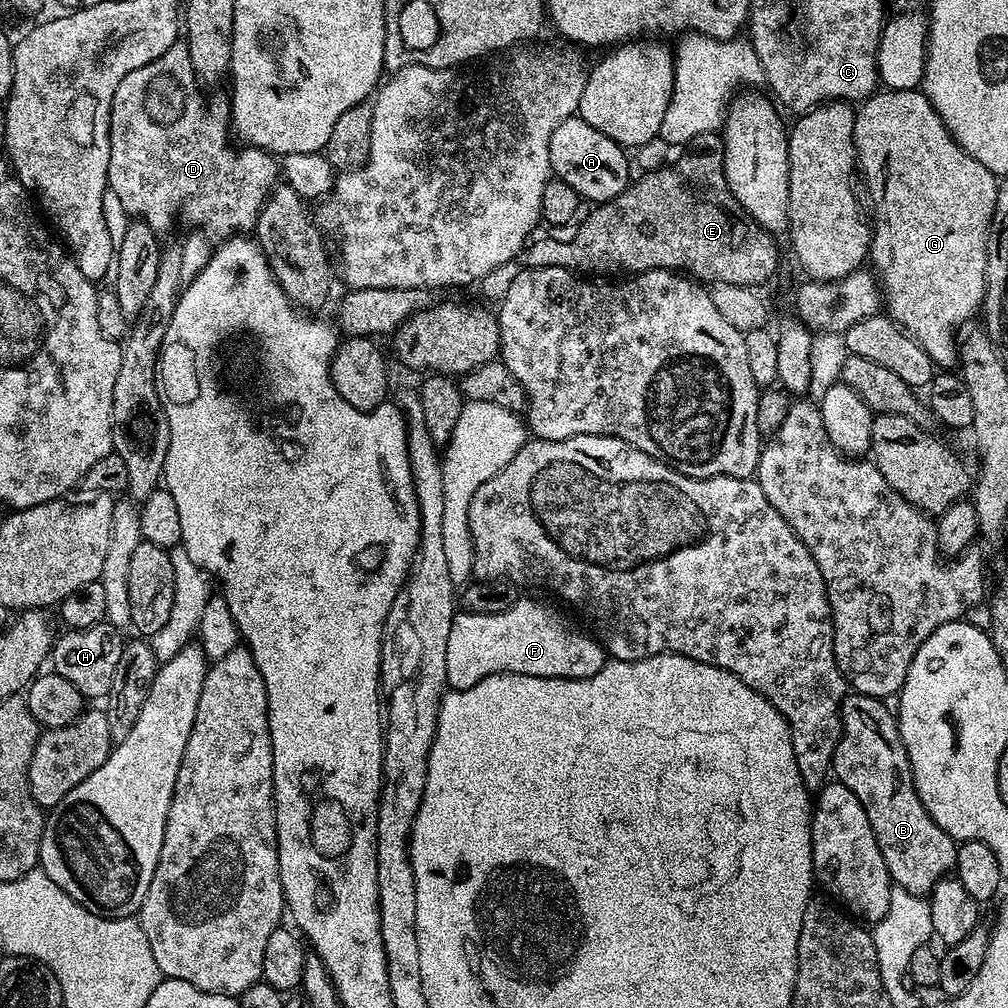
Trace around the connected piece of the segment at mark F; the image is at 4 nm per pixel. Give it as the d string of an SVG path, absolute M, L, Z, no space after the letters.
M517 599L510 610L502 614L470 614L460 610L453 615L450 639L446 642L446 678L448 688L461 692L487 676L497 676L499 672L509 672L515 676L541 676L542 678L562 678L581 680L598 674L605 666L606 653L599 639L575 632L554 609L540 600Z

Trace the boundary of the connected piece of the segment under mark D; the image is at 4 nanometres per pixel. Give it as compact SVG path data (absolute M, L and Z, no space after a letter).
M177 42L170 46L160 58L154 58L146 66L138 66L138 70L130 70L122 82L118 82L118 90L114 90L114 102L110 110L110 166L108 167L108 187L118 194L118 199L122 201L122 210L126 210L129 217L144 220L153 228L157 234L164 234L164 231L175 222L176 216L181 216L186 223L192 224L197 229L203 230L209 237L231 238L237 234L248 234L255 229L258 222L258 216L262 206L268 201L268 196L278 183L278 177L281 175L282 168L278 163L277 157L271 152L263 152L261 148L251 146L240 146L235 152L228 145L228 136L230 137L230 104L227 99L212 100L208 108L204 105L204 96L202 85L196 79L196 71L192 68L190 54L188 53L187 43Z

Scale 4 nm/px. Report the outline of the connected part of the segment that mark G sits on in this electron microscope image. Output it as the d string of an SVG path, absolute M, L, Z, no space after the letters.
M880 90L868 97L855 109L854 146L856 148L856 163L862 173L862 180L868 183L868 196L873 200L870 208L870 223L872 225L872 246L870 249L870 268L874 273L881 289L882 304L887 315L891 316L904 331L909 332L930 354L933 365L940 370L952 370L958 364L958 333L965 327L964 323L972 315L981 311L986 290L986 266L988 265L988 232L992 228L992 219L998 198L997 173L986 170L978 158L966 154L966 150L952 137L950 130L942 122L938 110L925 98L923 91L910 90Z

